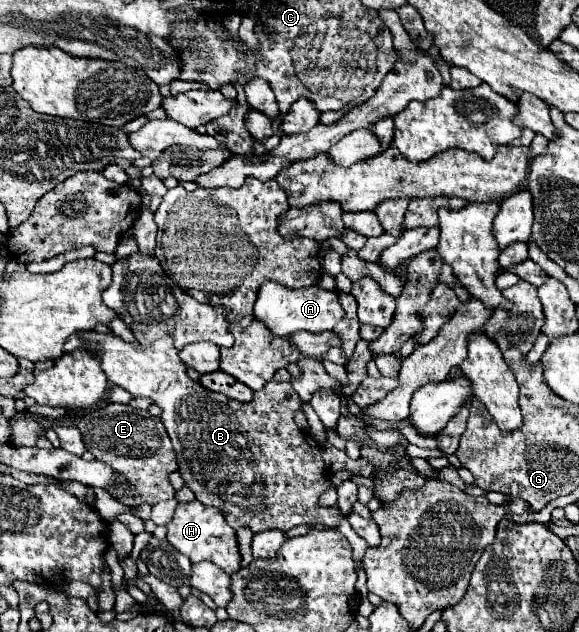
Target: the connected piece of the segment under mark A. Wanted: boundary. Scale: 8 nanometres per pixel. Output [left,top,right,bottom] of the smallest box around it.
[254,280,344,336]

